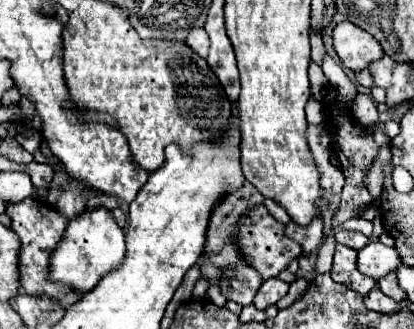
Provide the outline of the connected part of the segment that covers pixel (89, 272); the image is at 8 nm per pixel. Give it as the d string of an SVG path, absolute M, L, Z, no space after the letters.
M103 206L87 208L83 214L75 216L75 220L69 222L65 236L59 242L59 248L53 252L51 280L69 284L77 292L89 292L107 272L117 268L123 258L125 258L125 234L117 226L113 214Z

